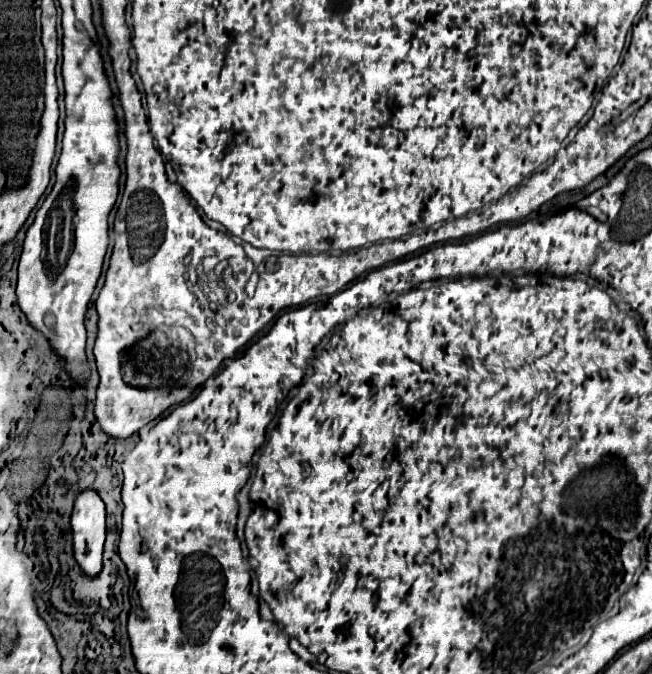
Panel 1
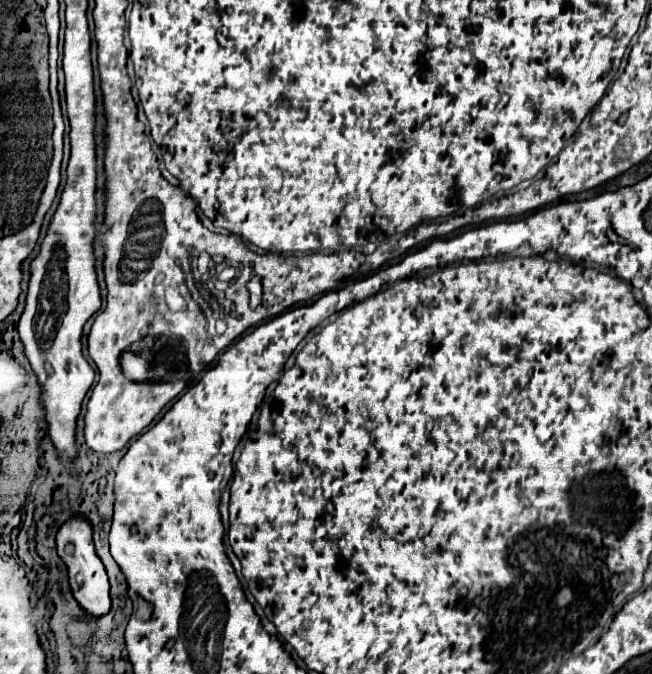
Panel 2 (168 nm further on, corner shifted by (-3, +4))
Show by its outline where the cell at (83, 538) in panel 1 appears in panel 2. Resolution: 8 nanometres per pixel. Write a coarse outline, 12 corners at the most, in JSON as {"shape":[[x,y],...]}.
{"shape":[[86,518],[56,536],[72,596],[100,618],[110,612],[108,576]]}

